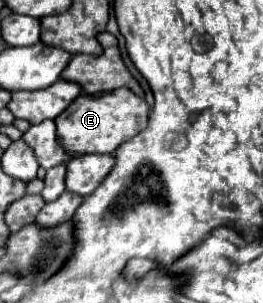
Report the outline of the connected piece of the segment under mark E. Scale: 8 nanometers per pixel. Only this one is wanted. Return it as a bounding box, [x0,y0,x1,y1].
[55,89,149,155]

